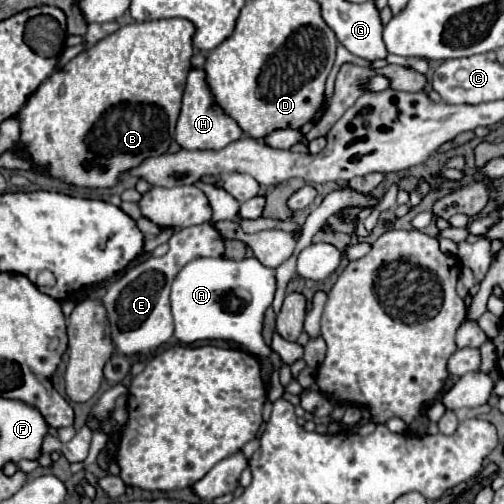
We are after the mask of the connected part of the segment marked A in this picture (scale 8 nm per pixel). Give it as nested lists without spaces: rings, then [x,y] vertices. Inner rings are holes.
[[[197,258],[189,262],[175,278],[173,290],[171,290],[171,308],[173,308],[173,320],[175,320],[175,338],[183,344],[191,344],[197,340],[231,340],[241,344],[245,350],[257,354],[257,356],[269,357],[271,350],[263,342],[261,326],[263,326],[263,314],[271,306],[275,294],[275,270],[265,268],[257,258],[245,258],[245,260],[227,260],[227,258]],[[233,294],[241,300],[239,308],[227,306],[227,296]]]

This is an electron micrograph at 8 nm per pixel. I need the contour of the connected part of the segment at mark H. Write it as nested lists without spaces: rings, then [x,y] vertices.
[[[191,70],[187,76],[187,86],[183,94],[183,106],[177,120],[175,140],[185,150],[221,150],[223,146],[239,140],[243,130],[237,126],[233,118],[229,118],[219,106],[215,106],[213,96],[205,82],[203,70]]]

